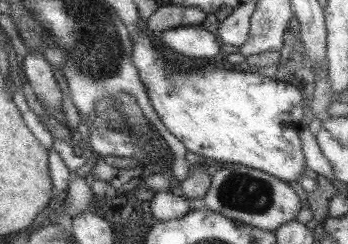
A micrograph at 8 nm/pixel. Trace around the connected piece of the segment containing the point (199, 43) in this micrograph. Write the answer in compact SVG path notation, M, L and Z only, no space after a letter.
M201 25L165 29L162 42L185 57L209 59L219 54L221 42Z

